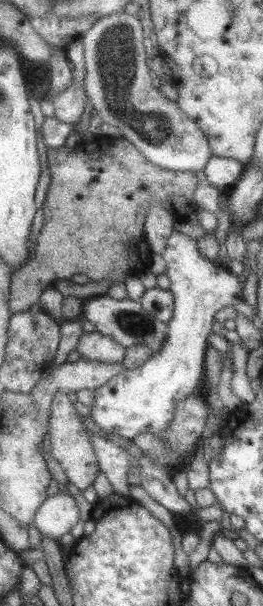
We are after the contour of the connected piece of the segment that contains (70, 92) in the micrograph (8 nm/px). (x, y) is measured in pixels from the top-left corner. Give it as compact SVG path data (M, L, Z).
M70 78L70 86L67 90L52 98L55 109L53 117L60 122L74 124L80 120L86 98L83 86Z

